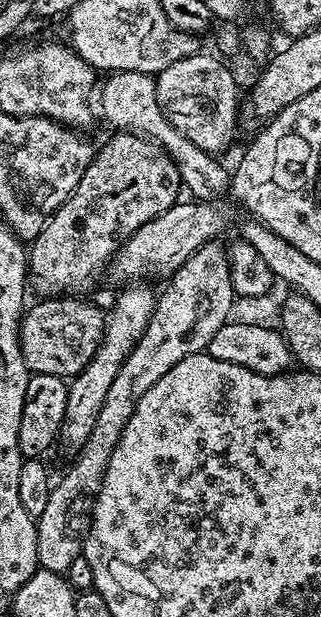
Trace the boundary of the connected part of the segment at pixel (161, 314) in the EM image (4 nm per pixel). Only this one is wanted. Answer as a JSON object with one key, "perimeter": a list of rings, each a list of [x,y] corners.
{"perimeter":[[[208,241],[199,247],[199,251],[195,251],[183,267],[176,269],[164,285],[165,290],[156,298],[153,314],[139,343],[135,343],[119,367],[119,375],[115,375],[111,388],[107,390],[107,399],[103,399],[103,408],[99,411],[99,419],[95,419],[91,436],[81,449],[76,450],[73,466],[61,478],[56,478],[47,507],[41,517],[36,518],[37,563],[47,571],[68,574],[71,563],[82,556],[85,537],[89,534],[89,519],[93,516],[107,463],[111,463],[111,455],[123,435],[123,427],[127,427],[127,419],[135,415],[139,399],[143,399],[143,395],[147,395],[147,391],[155,387],[155,383],[159,383],[175,363],[187,355],[206,352],[212,336],[230,320],[235,294],[229,255],[224,244],[221,246],[217,241]]]}

